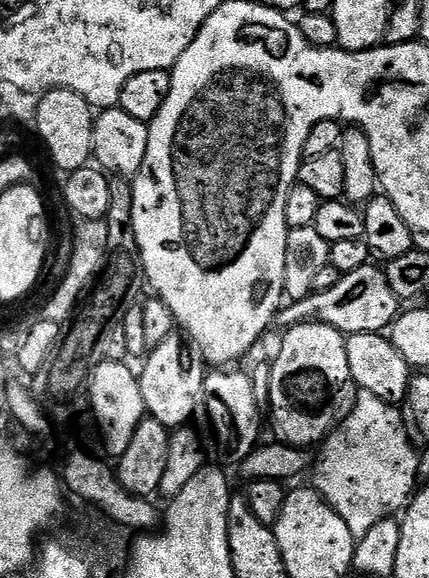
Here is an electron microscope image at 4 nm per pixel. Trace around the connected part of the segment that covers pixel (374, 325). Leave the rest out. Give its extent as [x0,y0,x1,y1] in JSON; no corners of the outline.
[278,262,402,336]

